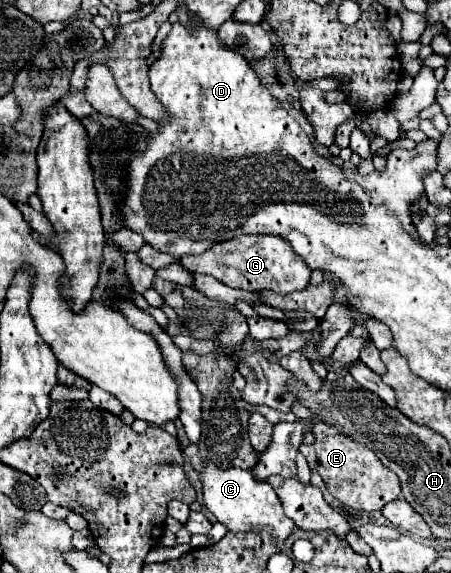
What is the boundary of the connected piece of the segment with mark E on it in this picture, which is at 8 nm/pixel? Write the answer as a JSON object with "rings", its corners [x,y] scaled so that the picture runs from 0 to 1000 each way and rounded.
{"rings":[[[703,736],[694,743],[694,761],[698,761],[698,771],[690,778],[672,775],[663,785],[681,799],[685,817],[707,824],[707,831],[725,845],[725,855],[752,876],[787,890],[827,894],[827,890],[845,890],[858,876],[889,866],[880,827],[871,827],[871,820],[849,813],[845,803],[823,785],[761,761],[743,747],[729,747],[716,736]]]}

